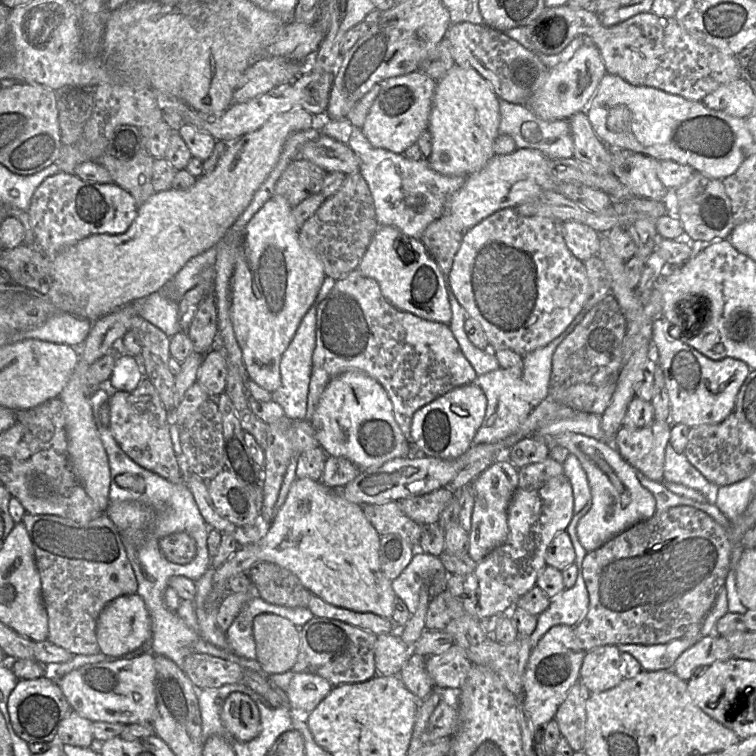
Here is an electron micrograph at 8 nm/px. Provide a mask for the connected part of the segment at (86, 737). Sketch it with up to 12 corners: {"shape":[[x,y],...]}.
{"shape":[[72,711],[60,723],[57,742],[91,748],[93,722]]}

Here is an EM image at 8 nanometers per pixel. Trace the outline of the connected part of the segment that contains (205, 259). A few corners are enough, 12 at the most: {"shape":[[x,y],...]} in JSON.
{"shape":[[215,245],[192,257],[160,290],[134,300],[140,317],[169,338],[178,301],[214,268]]}

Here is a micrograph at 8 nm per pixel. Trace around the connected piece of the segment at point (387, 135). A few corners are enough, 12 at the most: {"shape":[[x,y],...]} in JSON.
{"shape":[[437,81],[380,83],[364,125],[374,148],[403,154],[428,130]]}

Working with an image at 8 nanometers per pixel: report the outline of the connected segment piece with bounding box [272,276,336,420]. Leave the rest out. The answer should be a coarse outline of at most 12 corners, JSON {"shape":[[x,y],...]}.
{"shape":[[326,276],[280,360],[272,392],[284,414],[305,419],[319,303]]}

